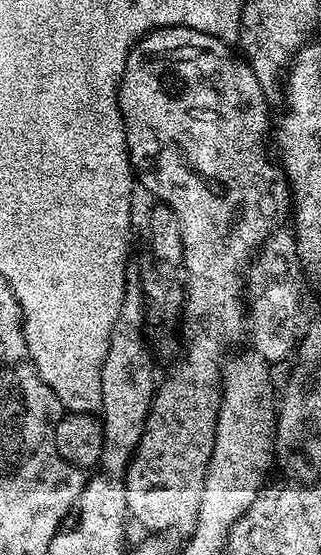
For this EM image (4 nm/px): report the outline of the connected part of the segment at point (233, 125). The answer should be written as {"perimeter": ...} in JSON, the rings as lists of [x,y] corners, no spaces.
{"perimeter":[[[168,27],[166,29],[152,29],[150,33],[144,35],[139,39],[139,44],[133,46],[129,51],[129,55],[127,56],[127,62],[125,63],[125,71],[123,72],[123,78],[119,80],[119,110],[121,111],[121,115],[123,116],[123,126],[125,127],[125,135],[127,136],[127,154],[131,157],[131,167],[132,170],[137,174],[137,181],[144,185],[145,188],[148,189],[149,192],[155,196],[154,200],[156,202],[168,205],[169,207],[173,207],[173,211],[177,215],[177,223],[181,225],[181,243],[183,244],[183,259],[181,262],[181,269],[184,269],[187,272],[187,281],[185,280],[185,300],[183,302],[183,313],[185,314],[185,320],[181,325],[181,333],[187,336],[187,342],[184,340],[181,345],[182,352],[185,354],[187,352],[187,361],[179,361],[176,360],[171,370],[167,373],[167,382],[160,384],[158,388],[156,388],[155,395],[151,399],[151,413],[147,417],[147,422],[145,423],[145,431],[141,435],[141,439],[139,440],[139,446],[135,449],[135,455],[131,458],[131,463],[127,467],[127,472],[125,474],[125,484],[127,487],[127,511],[128,514],[132,518],[135,517],[140,521],[141,524],[144,525],[145,528],[151,529],[152,534],[155,535],[167,535],[167,532],[171,533],[183,533],[183,535],[190,535],[191,532],[195,529],[195,524],[197,523],[197,511],[201,511],[201,491],[205,485],[205,475],[207,474],[207,464],[211,462],[211,456],[213,455],[213,443],[215,442],[215,428],[217,427],[217,415],[219,414],[219,404],[221,403],[221,395],[223,394],[223,386],[221,384],[221,370],[223,367],[224,361],[227,360],[229,354],[236,348],[235,344],[238,343],[239,340],[244,340],[245,334],[247,333],[247,315],[245,312],[245,274],[247,272],[247,266],[252,257],[258,254],[259,248],[265,243],[265,239],[268,235],[274,230],[280,228],[283,216],[288,216],[289,206],[291,203],[291,190],[287,183],[287,176],[283,174],[282,168],[274,160],[267,161],[267,145],[269,149],[269,141],[267,141],[263,136],[268,136],[269,133],[269,121],[267,125],[267,109],[269,109],[269,102],[265,99],[265,95],[261,91],[261,83],[257,83],[257,75],[253,75],[253,71],[250,67],[248,67],[246,61],[242,59],[237,59],[235,61],[235,57],[231,53],[227,53],[228,46],[223,44],[217,40],[213,35],[204,36],[201,31],[193,31],[192,29],[184,29],[182,27]]]}

